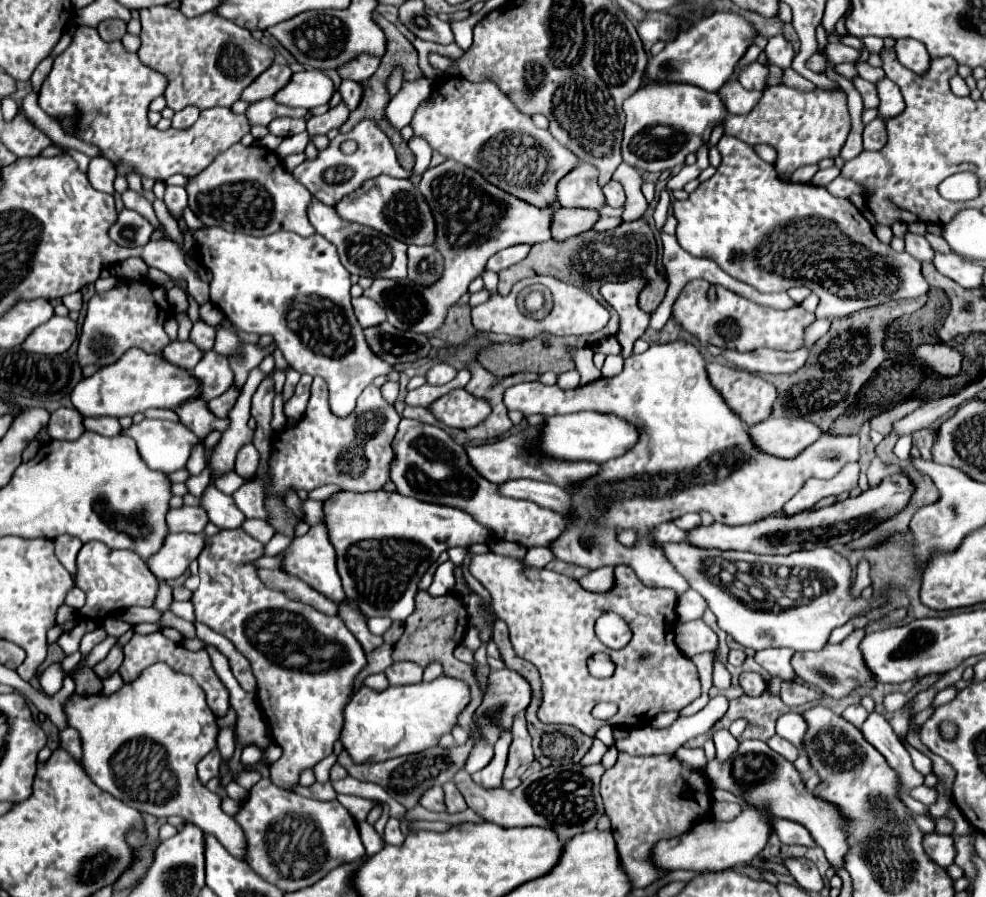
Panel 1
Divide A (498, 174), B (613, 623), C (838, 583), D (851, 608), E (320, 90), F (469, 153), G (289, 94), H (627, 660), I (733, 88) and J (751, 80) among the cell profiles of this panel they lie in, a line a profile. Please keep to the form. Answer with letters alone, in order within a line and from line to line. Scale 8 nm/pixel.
A F
B
C D
E G
H
I
J

